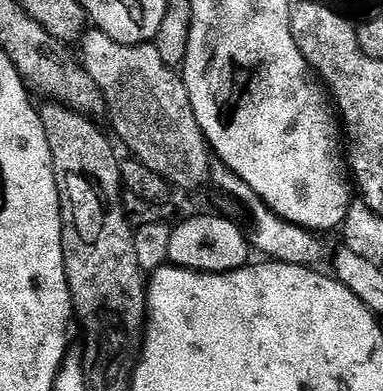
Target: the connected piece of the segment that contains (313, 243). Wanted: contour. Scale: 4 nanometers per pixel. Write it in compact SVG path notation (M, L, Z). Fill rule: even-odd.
M218 160L212 161L211 173L213 175L214 185L227 186L227 190L231 193L231 198L235 202L240 202L247 214L251 217L251 230L249 226L249 242L252 247L255 246L263 253L262 257L267 260L284 262L285 264L293 264L294 266L310 266L318 267L319 261L327 254L327 246L322 242L318 233L310 230L303 230L300 226L294 226L291 222L279 218L266 207L259 206L260 200L257 192L253 192L253 188L249 188L249 184L245 184L245 180L241 180L232 170L228 170L224 162ZM254 207L258 209L253 209Z

